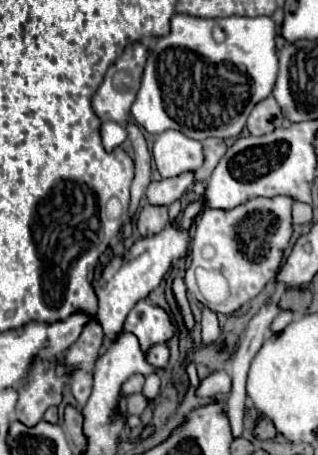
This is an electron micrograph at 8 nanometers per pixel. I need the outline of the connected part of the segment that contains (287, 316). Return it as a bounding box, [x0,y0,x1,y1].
[271,311,293,333]

